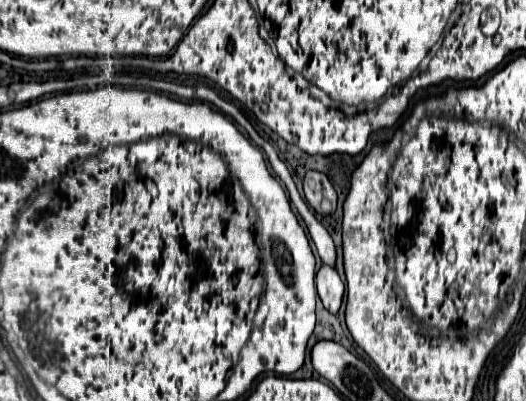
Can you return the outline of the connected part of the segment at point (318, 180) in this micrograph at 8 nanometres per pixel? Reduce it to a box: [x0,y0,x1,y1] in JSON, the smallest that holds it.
[303,170,337,214]

